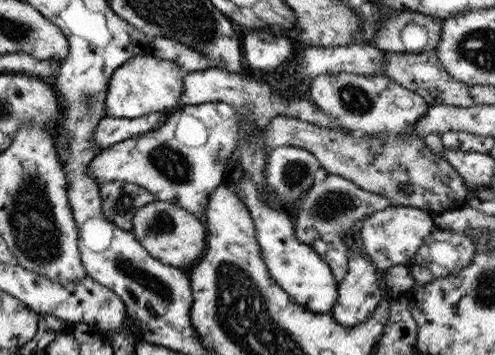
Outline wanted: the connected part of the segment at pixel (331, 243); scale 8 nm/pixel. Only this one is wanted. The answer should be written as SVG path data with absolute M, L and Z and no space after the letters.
M326 173L326 177L309 187L301 199L299 214L292 218L295 238L313 249L327 263L335 282L341 282L346 273L349 249L345 239L351 233L351 224L389 206L387 197L367 192L336 174Z

